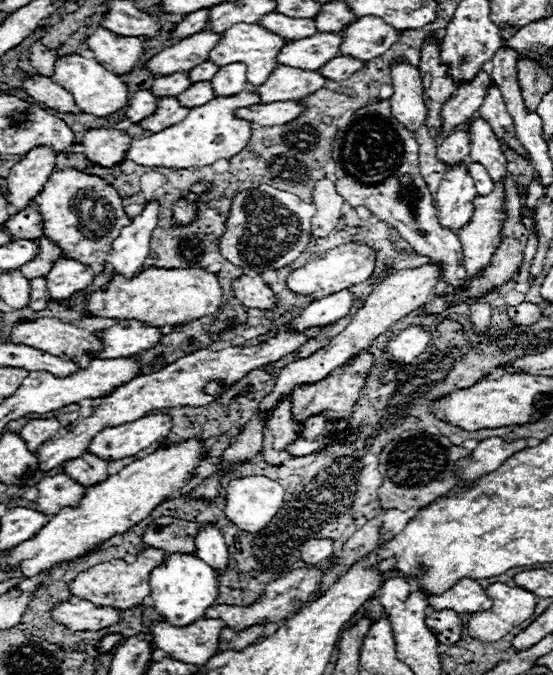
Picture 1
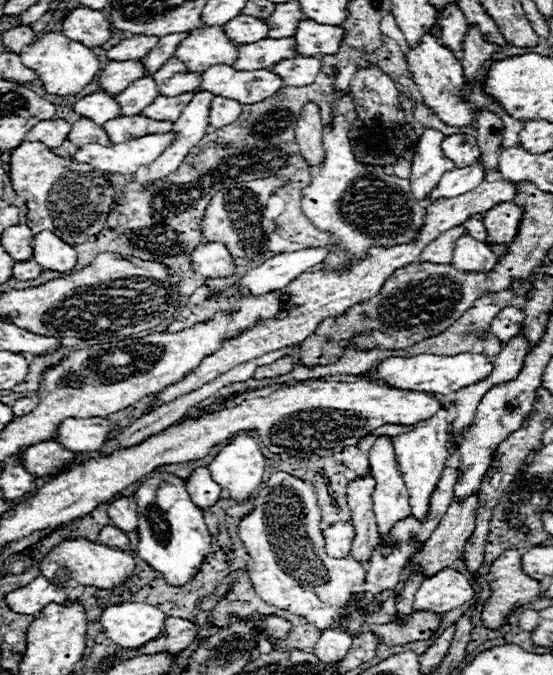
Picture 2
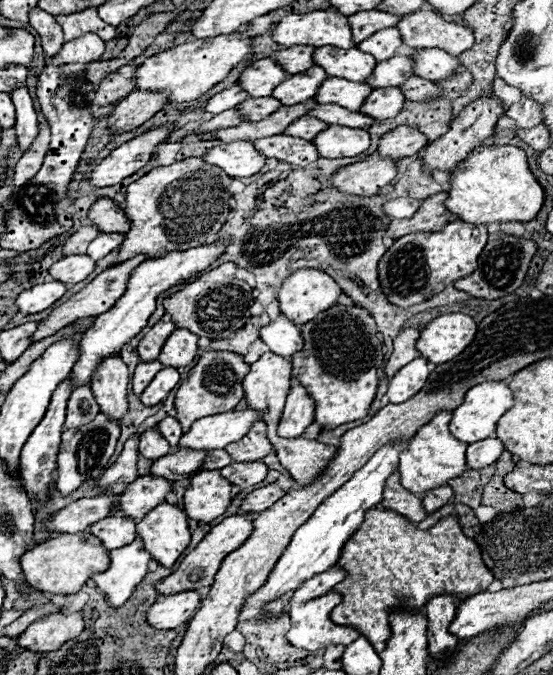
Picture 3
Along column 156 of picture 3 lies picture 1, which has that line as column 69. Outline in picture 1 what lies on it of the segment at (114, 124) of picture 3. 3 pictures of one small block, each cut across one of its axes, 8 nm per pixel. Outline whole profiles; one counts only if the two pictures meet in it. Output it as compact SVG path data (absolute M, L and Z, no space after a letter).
M34 74L28 80L24 80L22 86L32 98L36 98L36 102L40 102L48 108L54 108L58 112L78 112L78 106L74 102L72 94L46 76Z

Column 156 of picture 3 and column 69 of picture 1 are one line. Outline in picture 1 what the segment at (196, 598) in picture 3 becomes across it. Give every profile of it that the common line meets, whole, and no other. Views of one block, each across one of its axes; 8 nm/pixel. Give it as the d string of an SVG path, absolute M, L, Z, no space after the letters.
M80 600L76 604L72 604L72 602L60 602L60 604L56 604L52 608L52 618L56 622L64 624L70 630L102 630L102 628L106 628L110 624L116 624L120 620L120 616L118 616L118 612L114 608L96 606L96 604L88 602L88 600Z

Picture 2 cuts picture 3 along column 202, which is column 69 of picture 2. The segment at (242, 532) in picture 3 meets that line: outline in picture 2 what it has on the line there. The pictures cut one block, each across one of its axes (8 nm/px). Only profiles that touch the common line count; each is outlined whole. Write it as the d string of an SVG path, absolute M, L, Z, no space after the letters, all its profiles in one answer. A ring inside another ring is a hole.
M104 526L98 534L98 540L102 544L90 542L86 538L76 540L62 540L56 548L52 548L42 560L40 560L40 572L44 578L48 578L52 584L62 588L76 588L76 586L98 586L98 588L114 588L120 586L124 580L128 580L136 568L134 558L124 552L130 550L130 540L126 532L114 526ZM108 544L108 546L104 546ZM114 546L114 548L110 548ZM124 548L124 550L118 550Z

